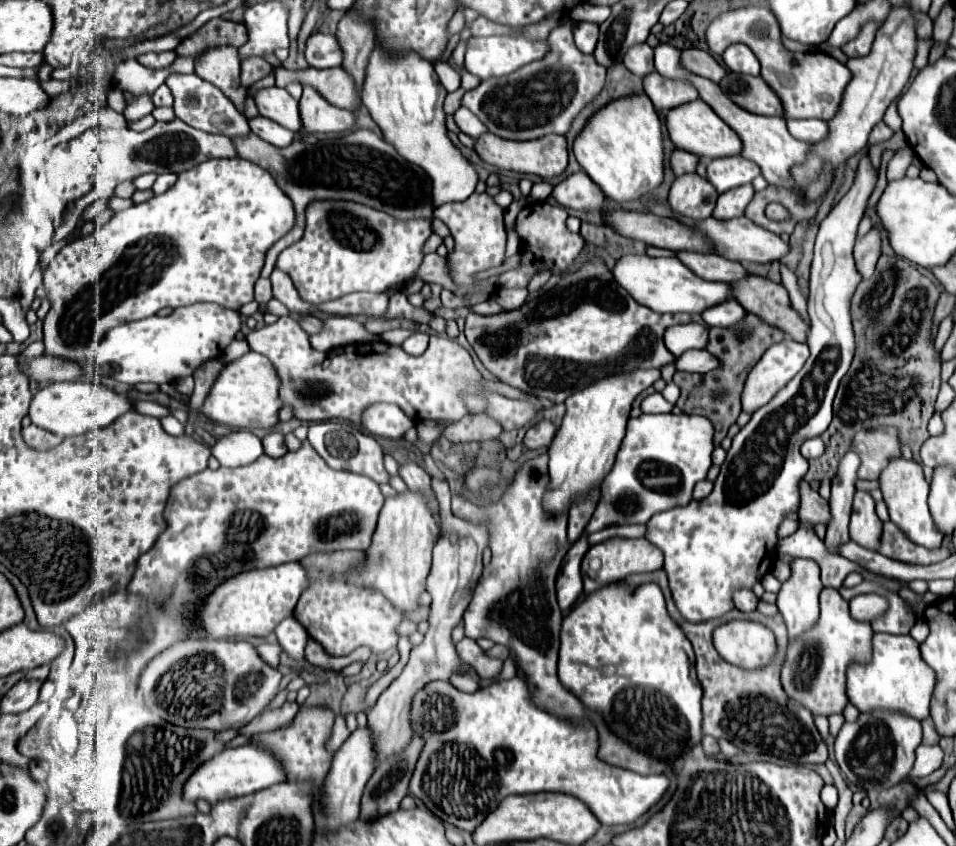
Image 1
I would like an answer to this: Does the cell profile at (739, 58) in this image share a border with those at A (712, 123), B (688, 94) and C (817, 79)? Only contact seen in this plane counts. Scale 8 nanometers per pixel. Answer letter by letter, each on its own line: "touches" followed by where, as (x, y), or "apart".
A: apart
B: apart
C: touches (751, 50)

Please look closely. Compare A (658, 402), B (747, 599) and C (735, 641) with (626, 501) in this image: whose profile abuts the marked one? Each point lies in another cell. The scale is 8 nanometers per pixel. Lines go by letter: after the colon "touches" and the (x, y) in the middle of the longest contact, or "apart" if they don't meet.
A: touches (656, 413)
B: apart
C: apart

